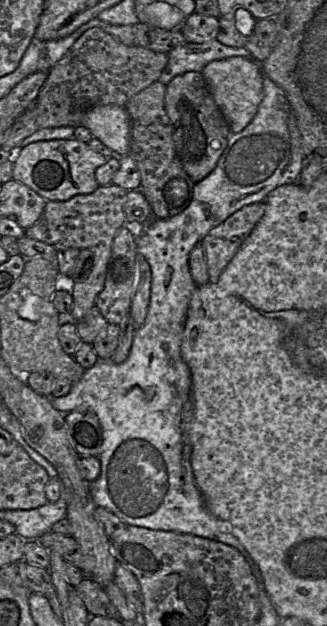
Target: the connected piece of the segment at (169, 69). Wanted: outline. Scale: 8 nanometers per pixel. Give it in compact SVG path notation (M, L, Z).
M215 38L204 43L186 43L173 48L168 53L168 62L158 81L167 85L175 76L189 71L201 72L211 61L233 56L242 56L247 60L258 62L243 47L229 47Z

